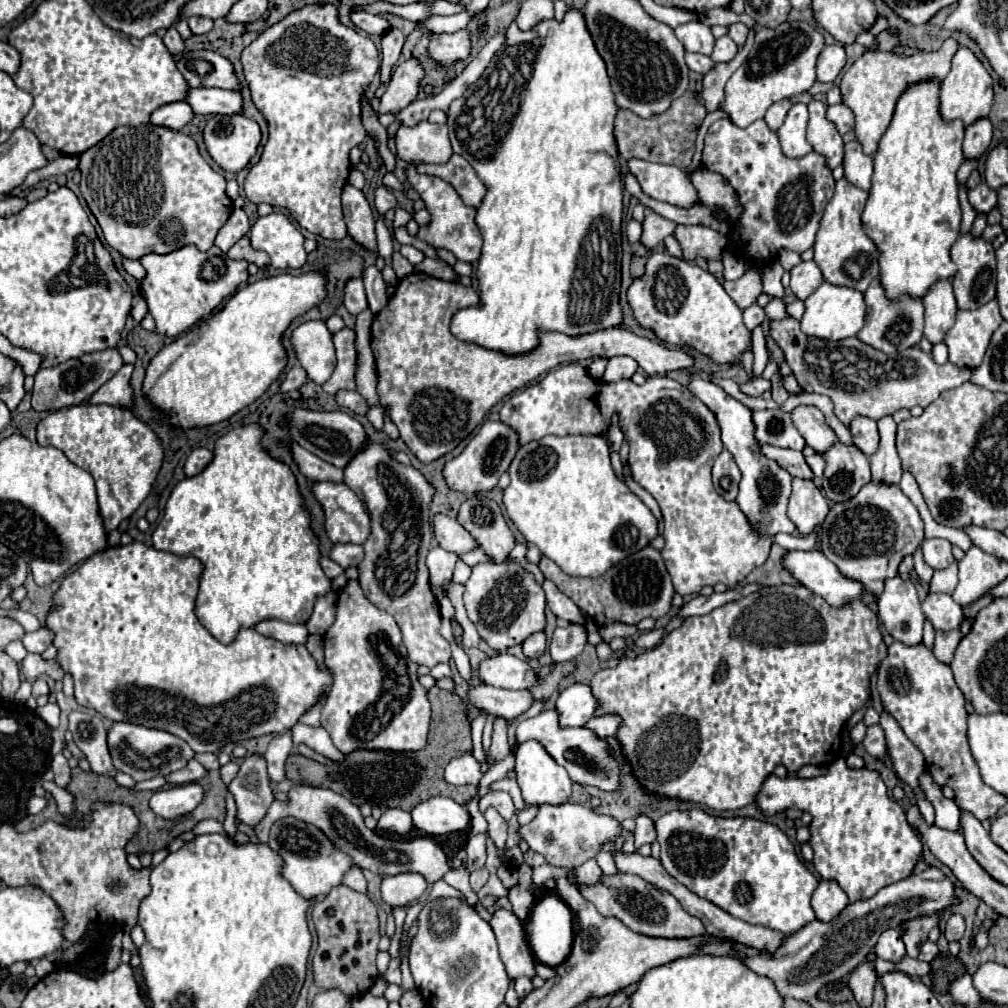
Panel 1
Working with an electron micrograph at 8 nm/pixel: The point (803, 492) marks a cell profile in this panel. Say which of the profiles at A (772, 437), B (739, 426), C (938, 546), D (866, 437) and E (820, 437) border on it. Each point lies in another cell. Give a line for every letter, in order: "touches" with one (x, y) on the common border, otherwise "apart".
A: apart
B: touches (787, 506)
C: apart
D: apart
E: apart

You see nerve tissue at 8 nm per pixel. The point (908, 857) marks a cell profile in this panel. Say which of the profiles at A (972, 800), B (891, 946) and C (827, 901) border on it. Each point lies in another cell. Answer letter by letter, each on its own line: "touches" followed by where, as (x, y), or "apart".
A: apart
B: apart
C: touches (840, 886)

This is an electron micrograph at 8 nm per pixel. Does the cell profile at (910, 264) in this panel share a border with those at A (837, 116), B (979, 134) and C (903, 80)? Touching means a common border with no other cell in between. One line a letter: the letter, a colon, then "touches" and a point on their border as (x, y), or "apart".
A: apart
B: touches (962, 144)
C: touches (895, 106)

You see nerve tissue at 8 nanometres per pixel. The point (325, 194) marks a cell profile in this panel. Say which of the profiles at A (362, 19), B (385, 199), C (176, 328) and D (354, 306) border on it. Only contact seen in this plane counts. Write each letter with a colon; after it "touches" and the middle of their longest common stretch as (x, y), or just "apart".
A: touches (363, 32)
B: apart
C: apart
D: apart

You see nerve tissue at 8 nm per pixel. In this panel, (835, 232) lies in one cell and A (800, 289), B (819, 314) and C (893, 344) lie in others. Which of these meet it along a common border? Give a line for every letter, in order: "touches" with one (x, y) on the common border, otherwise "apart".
A: touches (819, 269)
B: touches (844, 286)
C: touches (869, 284)

